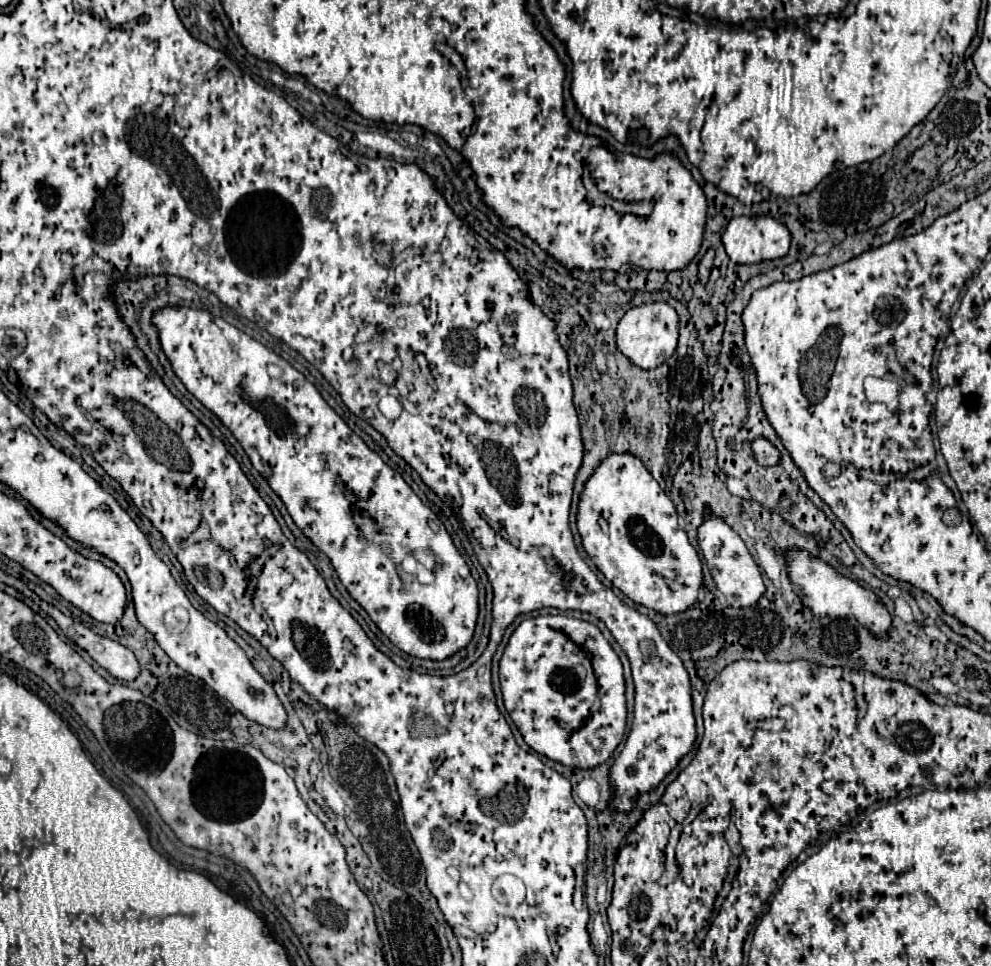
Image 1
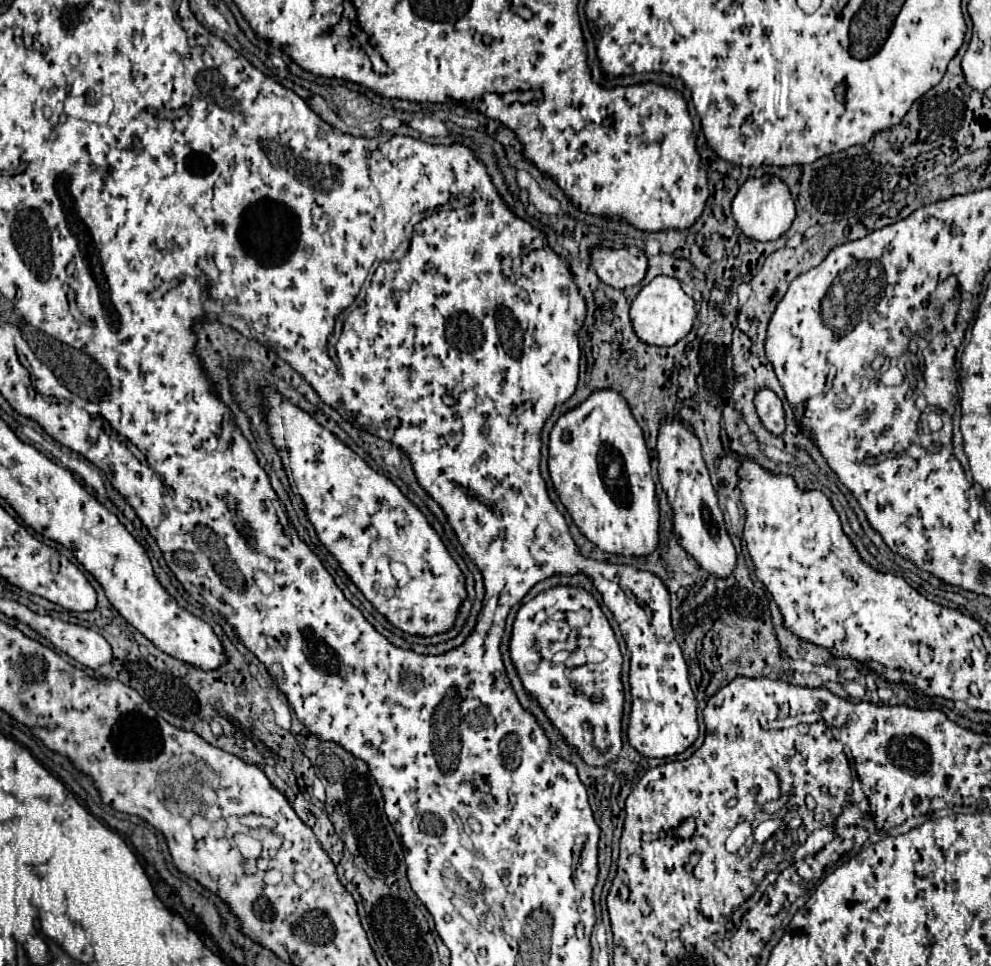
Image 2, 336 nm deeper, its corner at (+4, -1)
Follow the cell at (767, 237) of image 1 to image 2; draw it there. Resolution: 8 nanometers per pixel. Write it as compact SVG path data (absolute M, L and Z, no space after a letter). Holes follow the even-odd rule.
M749 177L733 199L733 217L747 237L757 241L773 241L781 237L795 219L795 203L787 183L779 177Z

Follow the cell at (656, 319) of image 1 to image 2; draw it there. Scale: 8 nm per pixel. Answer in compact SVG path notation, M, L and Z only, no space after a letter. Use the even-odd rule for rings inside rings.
M659 275L649 285L645 285L631 305L631 321L637 337L641 337L641 341L645 343L661 347L675 345L677 341L687 337L695 317L697 311L693 297L683 291L683 283L677 277L667 277L667 275Z

